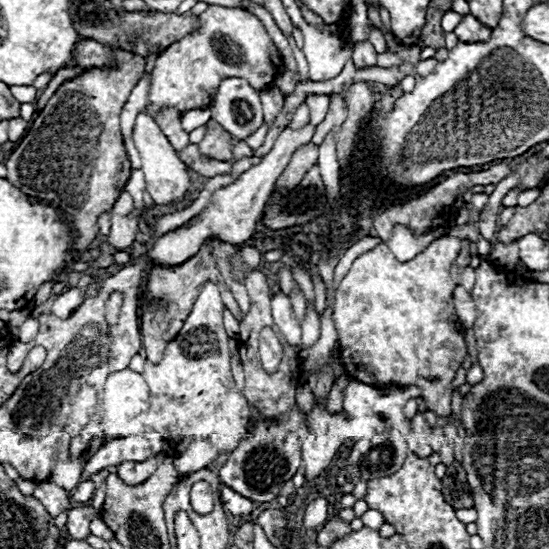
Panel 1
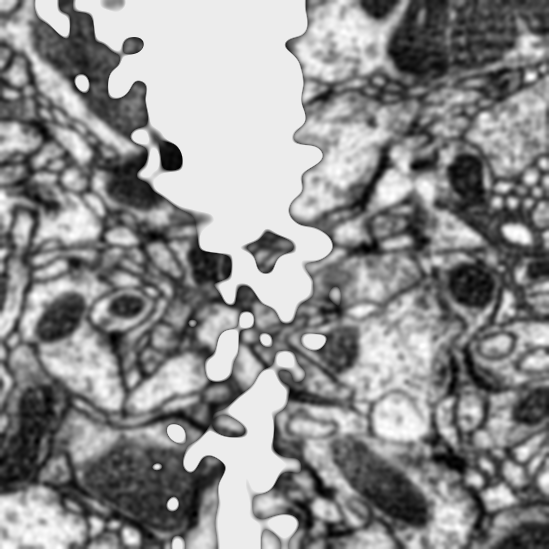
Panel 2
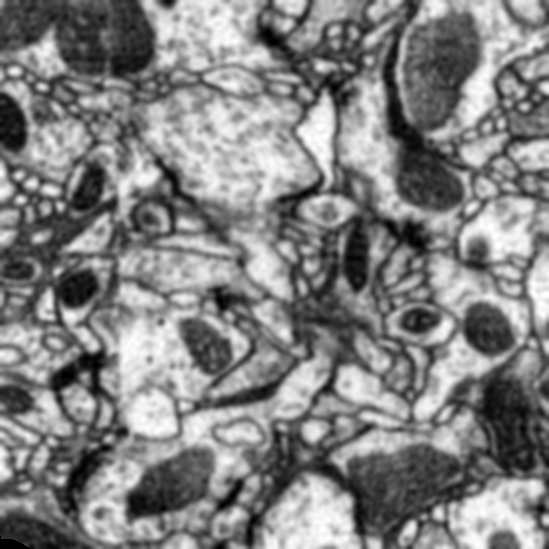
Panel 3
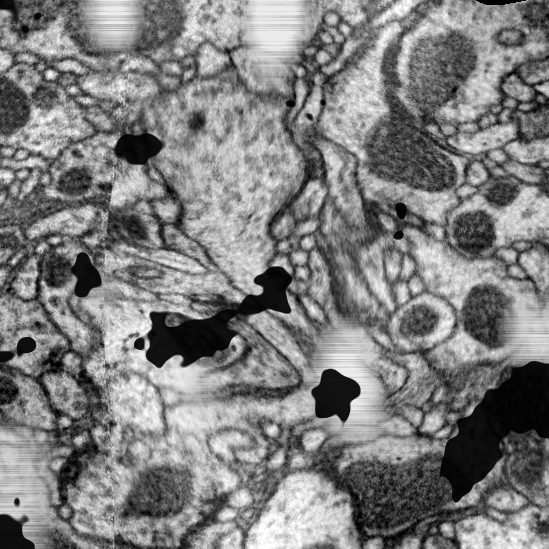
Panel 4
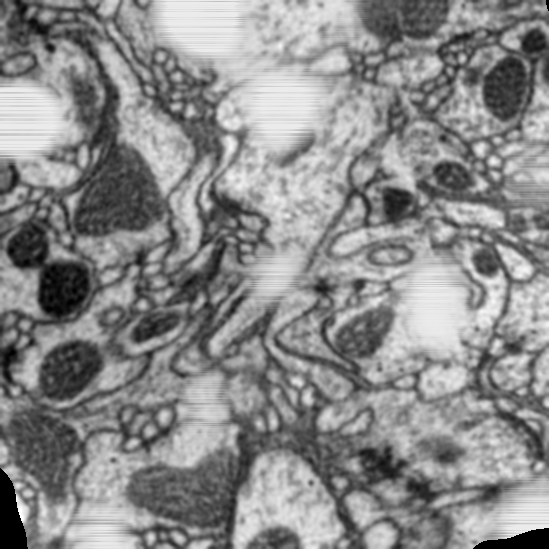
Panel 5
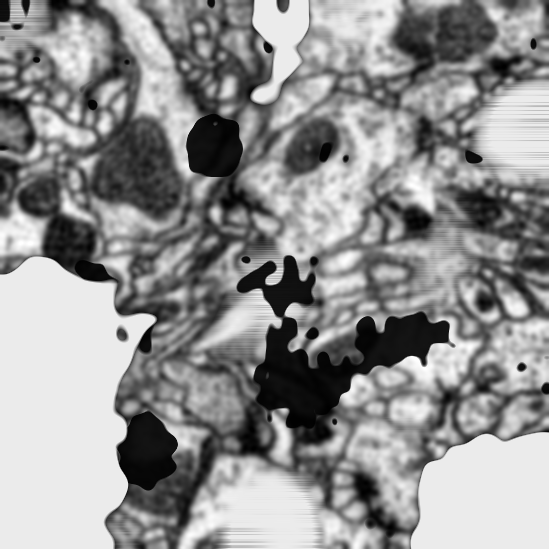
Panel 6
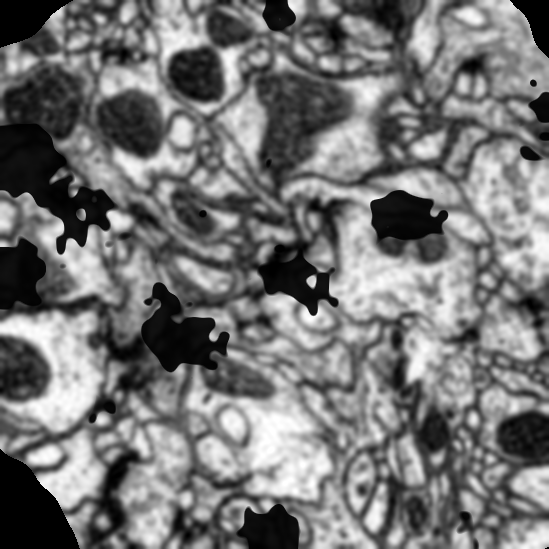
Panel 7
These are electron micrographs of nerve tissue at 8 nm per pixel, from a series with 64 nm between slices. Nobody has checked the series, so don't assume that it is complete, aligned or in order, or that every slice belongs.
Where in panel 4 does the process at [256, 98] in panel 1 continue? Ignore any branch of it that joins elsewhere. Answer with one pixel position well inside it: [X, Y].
[422, 323]

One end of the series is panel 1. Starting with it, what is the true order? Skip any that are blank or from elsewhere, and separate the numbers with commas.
1, 2, 3, 4, 5, 6, 7

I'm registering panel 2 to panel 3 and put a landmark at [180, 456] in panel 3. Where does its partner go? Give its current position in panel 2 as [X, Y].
[373, 454]

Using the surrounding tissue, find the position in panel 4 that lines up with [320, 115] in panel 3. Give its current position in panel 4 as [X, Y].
[310, 105]

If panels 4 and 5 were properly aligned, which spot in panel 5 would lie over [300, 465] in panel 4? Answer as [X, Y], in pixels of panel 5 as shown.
[280, 445]

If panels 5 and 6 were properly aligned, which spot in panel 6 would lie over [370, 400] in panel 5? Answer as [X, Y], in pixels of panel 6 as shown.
[341, 422]

